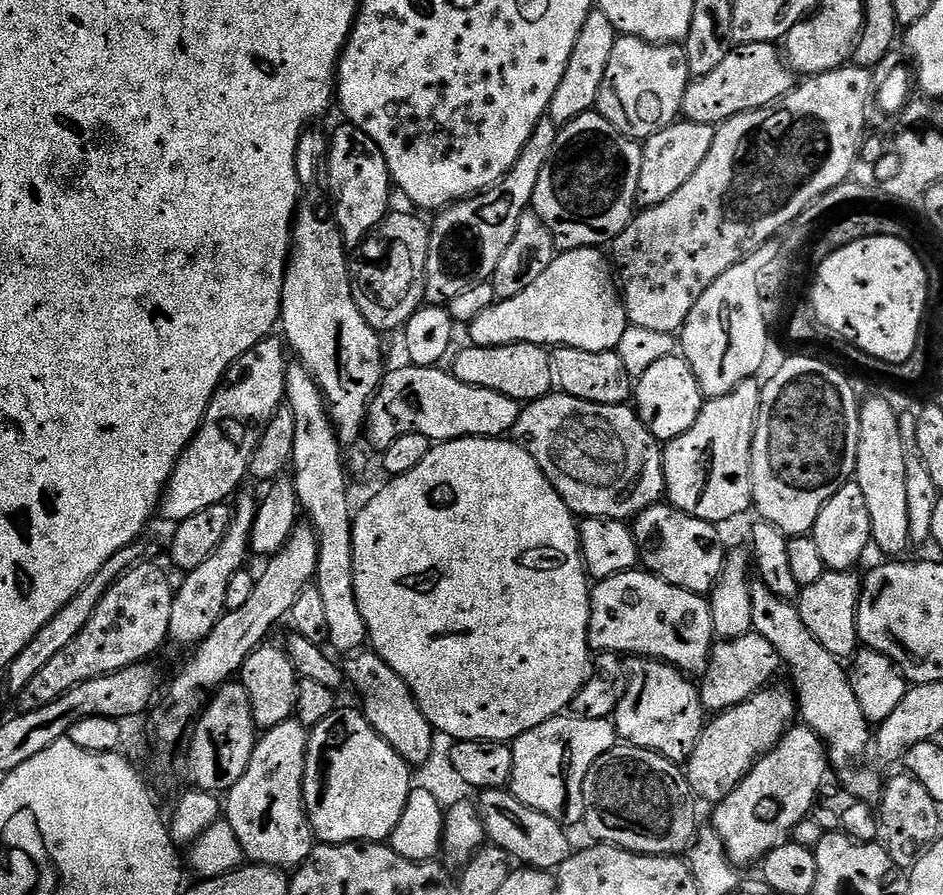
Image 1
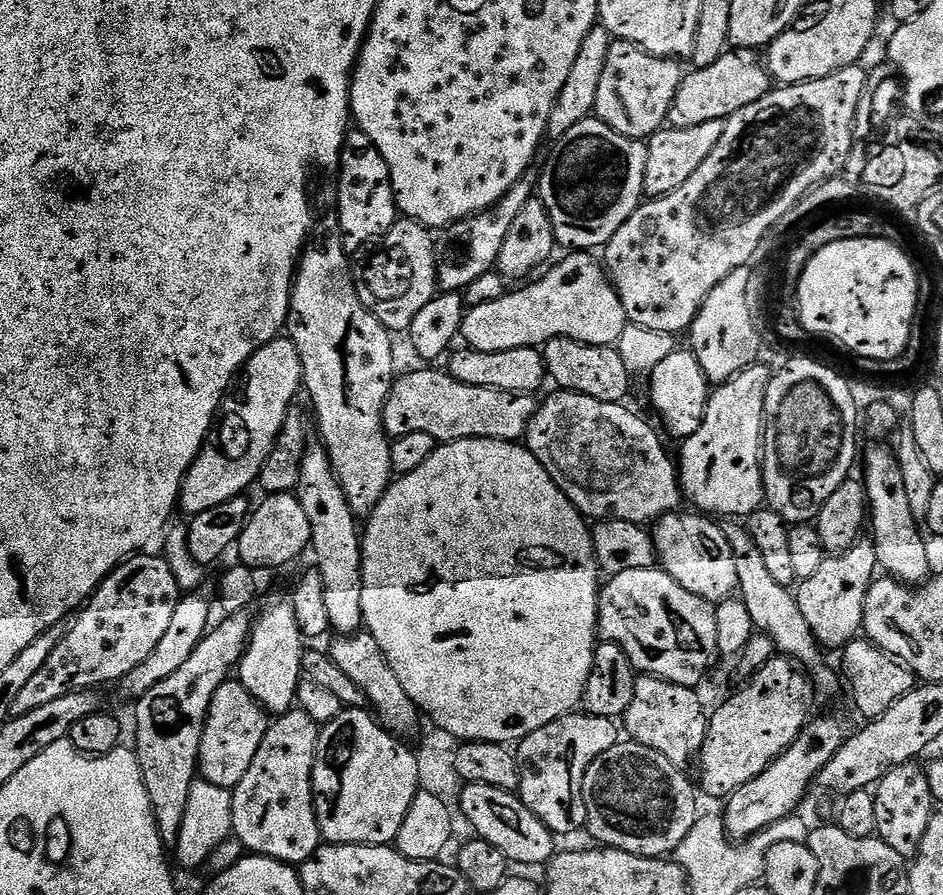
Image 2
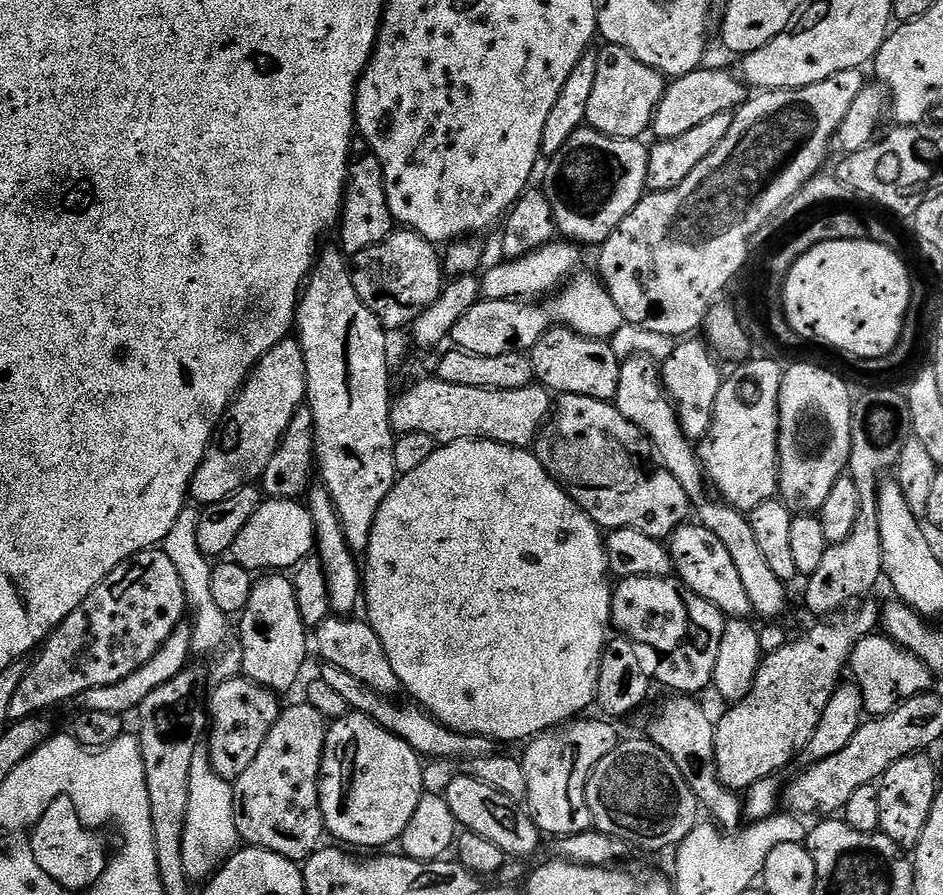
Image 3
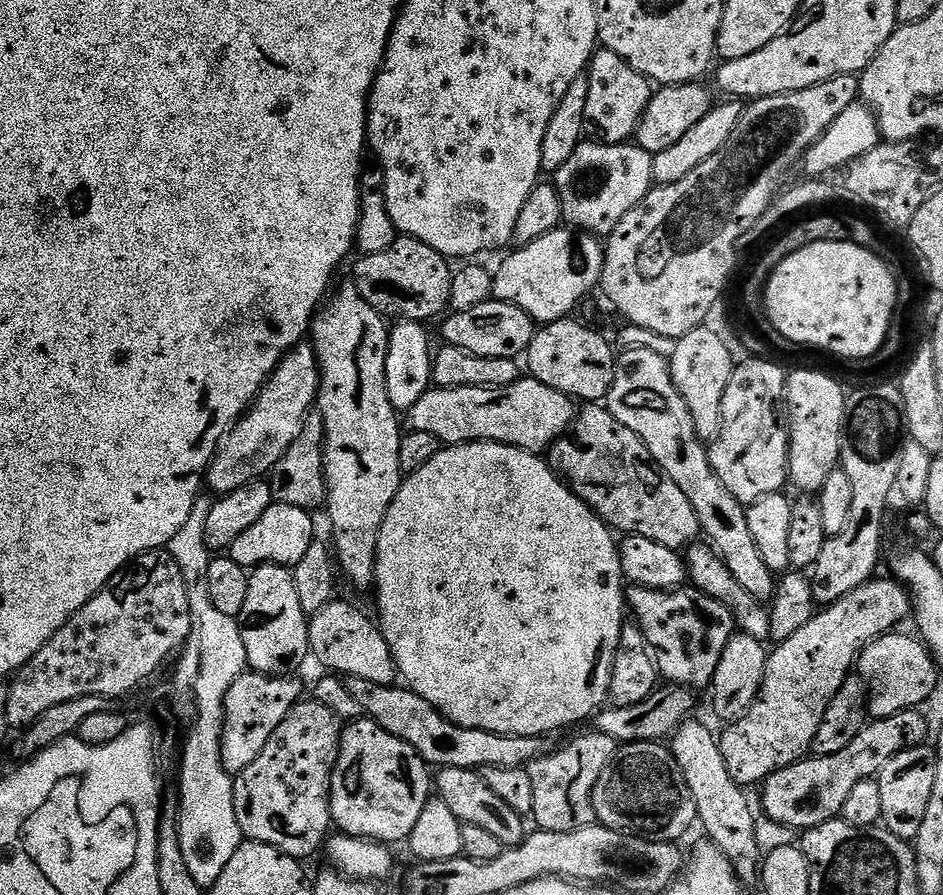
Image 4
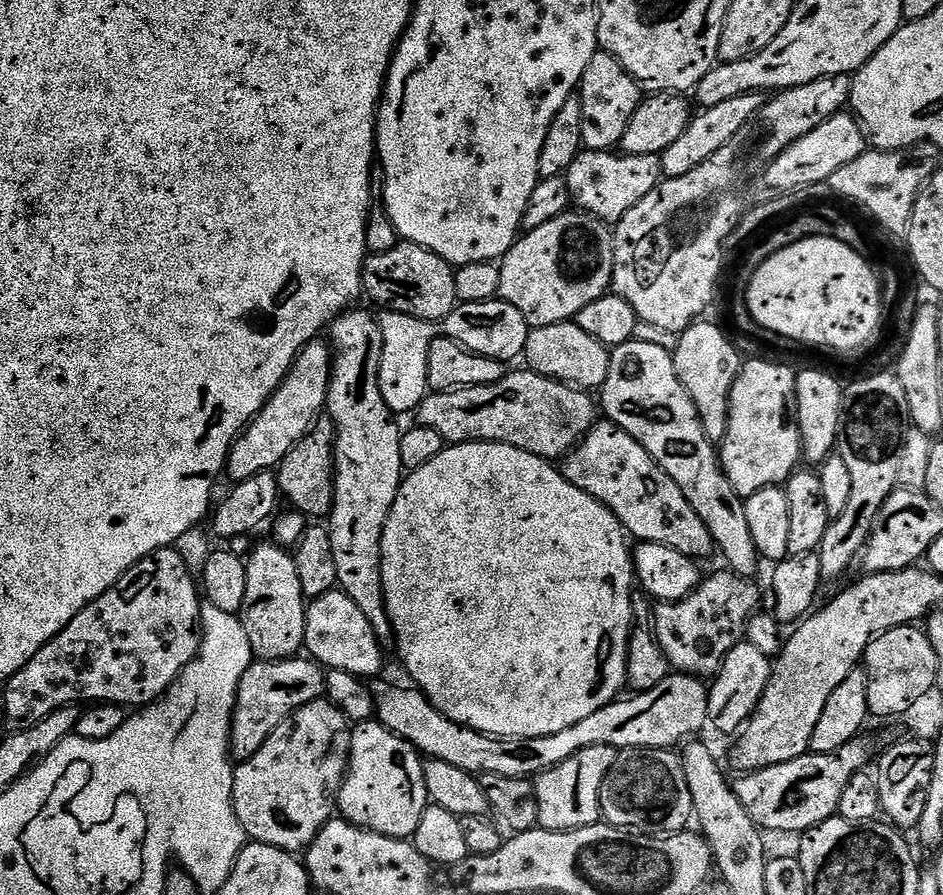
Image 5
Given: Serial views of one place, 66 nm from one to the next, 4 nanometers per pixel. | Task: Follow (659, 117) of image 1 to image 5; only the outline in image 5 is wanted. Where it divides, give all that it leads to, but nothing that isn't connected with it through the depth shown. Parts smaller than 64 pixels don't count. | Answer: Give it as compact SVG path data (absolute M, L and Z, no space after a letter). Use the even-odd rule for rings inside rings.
M597 50L582 74L578 89L580 105L584 111L585 127L582 130L583 147L594 152L606 152L619 145L634 110L638 110L642 99L642 89L632 75L623 68L608 52Z

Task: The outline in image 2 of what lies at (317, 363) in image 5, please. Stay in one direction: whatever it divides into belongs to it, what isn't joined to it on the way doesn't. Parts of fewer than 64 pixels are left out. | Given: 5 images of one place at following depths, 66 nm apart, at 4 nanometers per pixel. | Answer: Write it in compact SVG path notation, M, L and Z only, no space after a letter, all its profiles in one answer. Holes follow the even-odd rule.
M281 334L266 342L266 346L254 350L239 377L241 388L237 387L222 405L218 432L220 428L220 444L224 452L212 446L205 446L200 451L180 487L178 508L181 513L188 512L187 515L193 517L213 506L222 506L222 502L245 495L249 491L247 488L259 481L262 466L274 448L282 422L286 422L286 414L297 403L296 395L299 392L301 395L303 383L302 358L298 358L298 346L294 346L287 335Z

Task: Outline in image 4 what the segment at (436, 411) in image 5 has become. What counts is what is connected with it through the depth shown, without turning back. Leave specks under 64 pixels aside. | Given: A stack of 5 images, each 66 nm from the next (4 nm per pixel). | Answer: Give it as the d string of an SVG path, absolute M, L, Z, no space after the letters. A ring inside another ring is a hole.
M521 378L510 382L510 386L501 388L438 388L429 387L427 392L410 406L406 414L406 428L409 432L434 434L441 445L471 444L473 442L491 442L493 444L509 444L527 452L547 453L557 438L567 432L576 418L577 405L571 396L562 394L550 386L531 378Z

